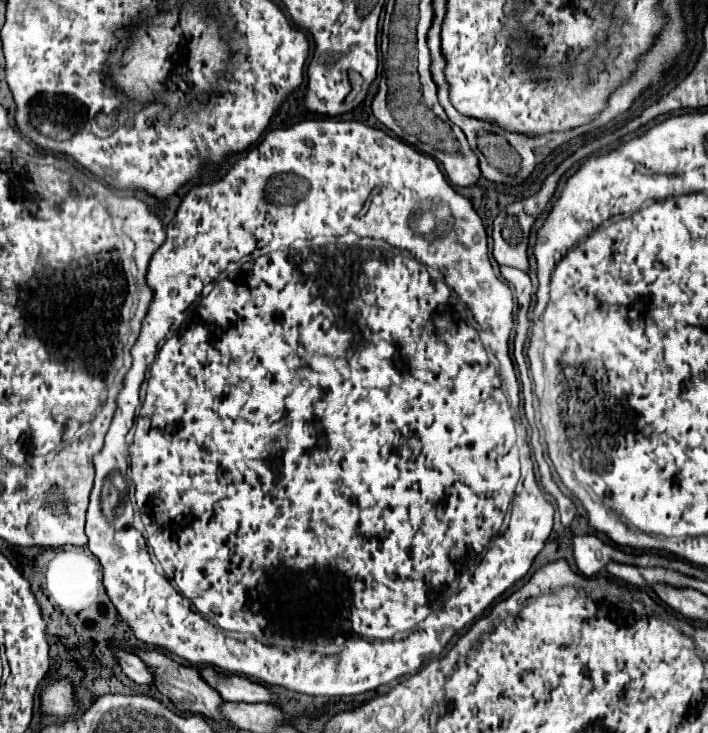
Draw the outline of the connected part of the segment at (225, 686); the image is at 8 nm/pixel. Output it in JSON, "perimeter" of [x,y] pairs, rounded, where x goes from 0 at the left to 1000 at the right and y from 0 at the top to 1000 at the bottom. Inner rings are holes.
{"perimeter":[[[302,910],[280,913],[280,918],[282,924],[288,924],[294,935],[299,935],[299,940],[311,945],[311,951],[316,951],[316,956],[345,956],[345,959],[381,959],[384,956],[384,945],[376,937],[350,929],[347,924],[314,918],[314,915],[305,915]]]}

